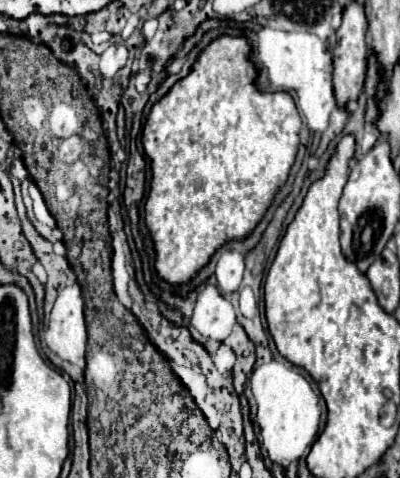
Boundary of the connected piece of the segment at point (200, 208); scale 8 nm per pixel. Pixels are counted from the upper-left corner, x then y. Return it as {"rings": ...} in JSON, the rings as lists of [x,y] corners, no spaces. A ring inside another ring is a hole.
{"rings":[[[221,34],[199,52],[189,74],[151,106],[145,120],[141,144],[151,162],[145,224],[153,238],[155,270],[171,286],[187,284],[223,244],[245,240],[265,216],[295,162],[301,128],[295,102],[285,92],[261,92],[255,80],[257,66],[251,62],[249,40]]]}

